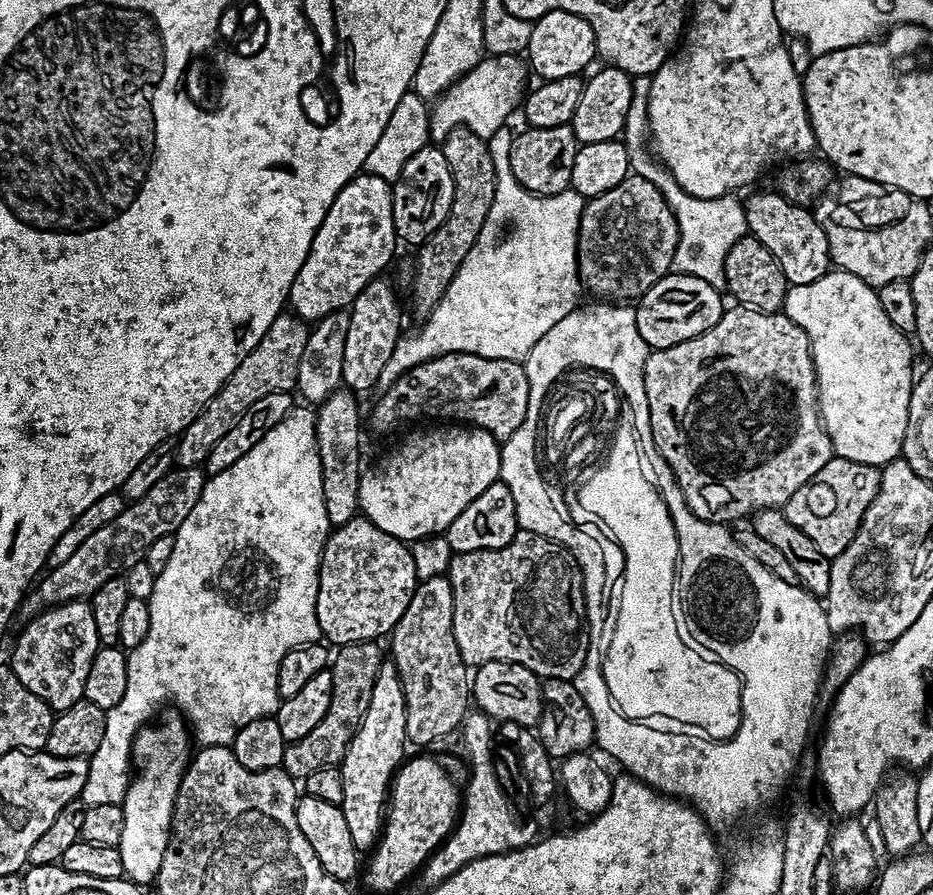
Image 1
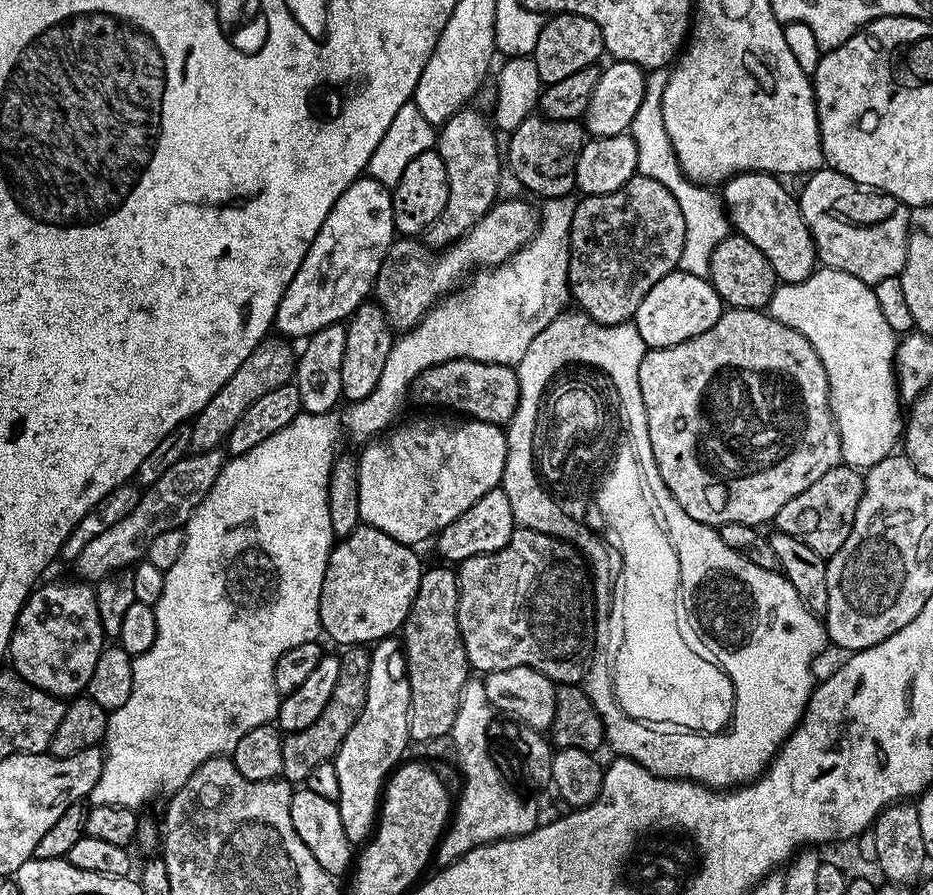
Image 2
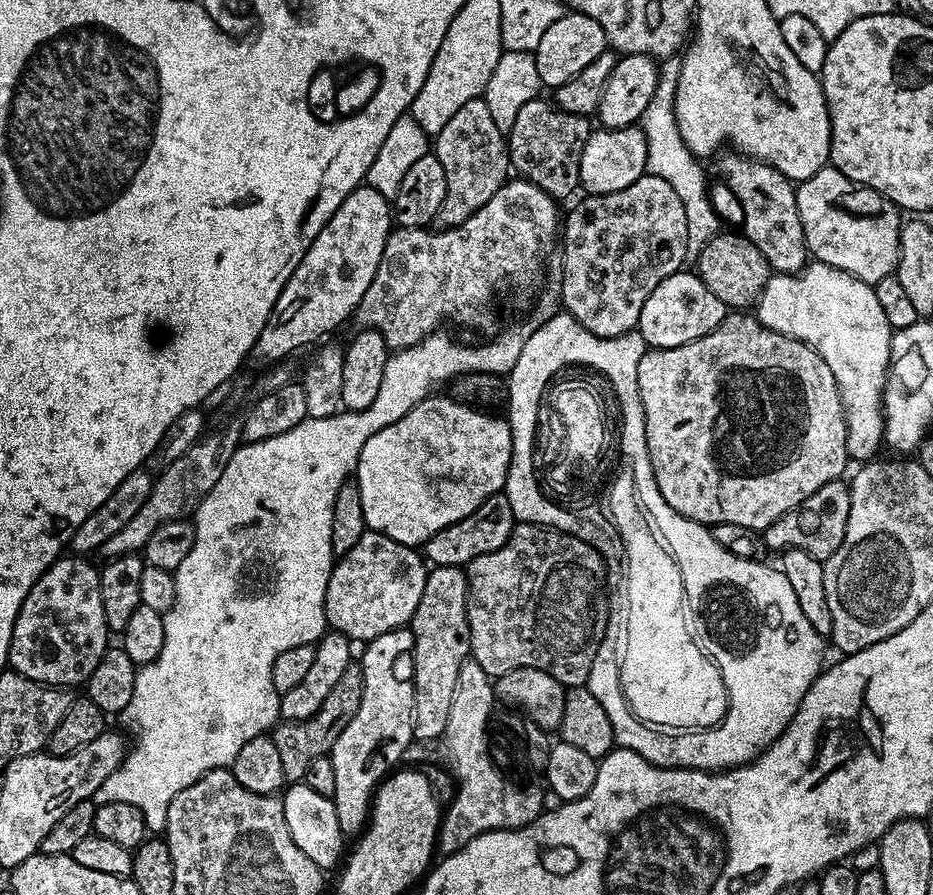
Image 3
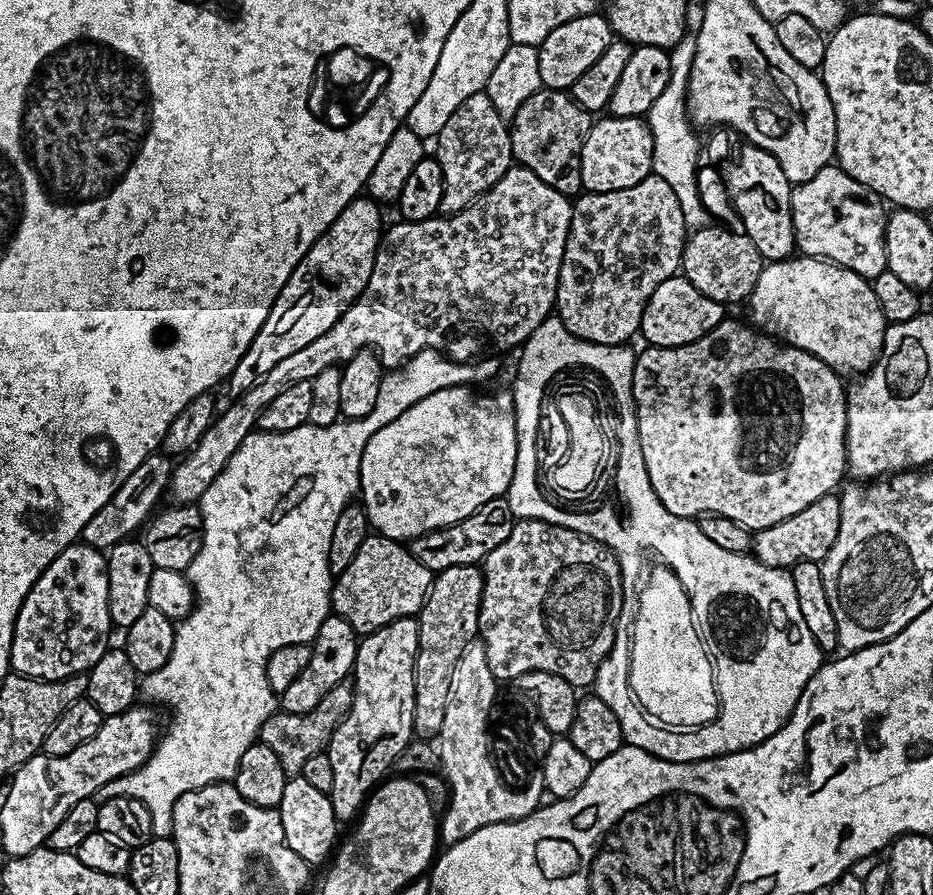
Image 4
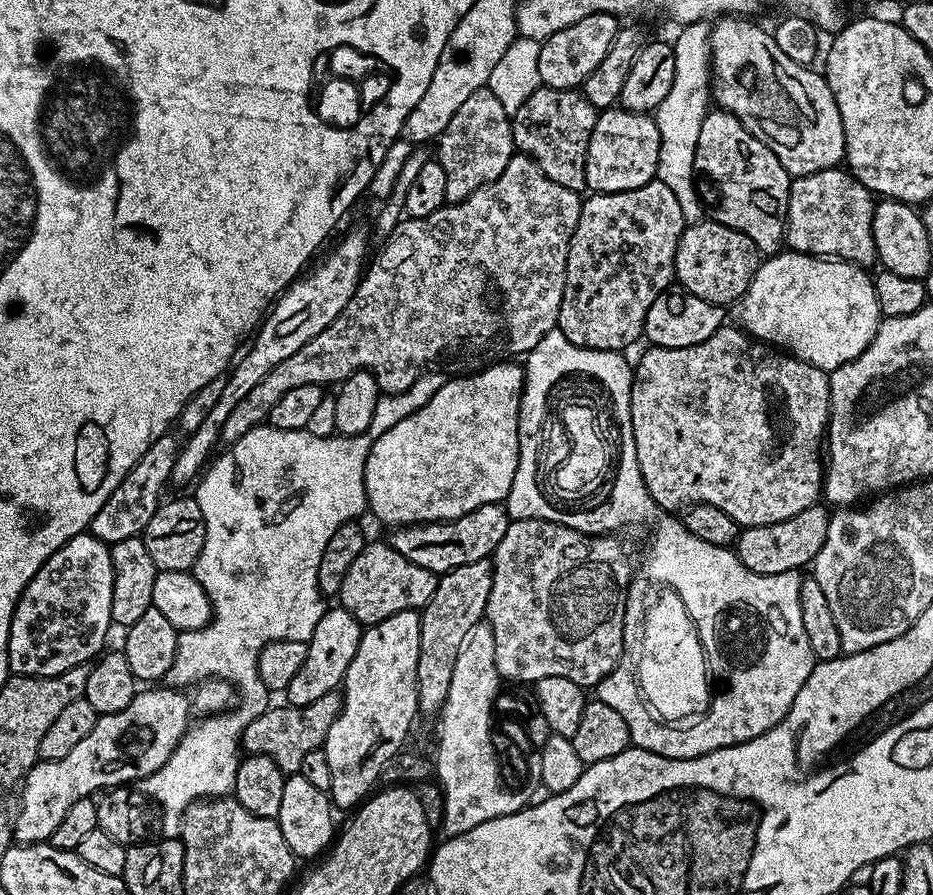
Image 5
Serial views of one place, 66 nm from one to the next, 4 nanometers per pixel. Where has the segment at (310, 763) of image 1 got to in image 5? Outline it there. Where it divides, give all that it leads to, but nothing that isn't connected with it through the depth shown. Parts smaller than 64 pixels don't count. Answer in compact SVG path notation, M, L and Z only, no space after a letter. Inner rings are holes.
M334 691L322 694L322 698L318 698L318 702L310 702L310 706L269 706L261 716L254 718L254 722L250 722L250 726L246 726L243 751L249 756L270 758L270 762L274 762L286 774L299 773L306 754L310 754L310 750L323 748L326 734L330 734L330 726L334 726L334 718L338 718L343 705L343 695Z

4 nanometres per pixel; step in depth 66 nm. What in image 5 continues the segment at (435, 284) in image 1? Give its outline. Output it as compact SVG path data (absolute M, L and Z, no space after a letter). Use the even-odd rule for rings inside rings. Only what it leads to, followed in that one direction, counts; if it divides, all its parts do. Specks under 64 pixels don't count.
M487 86L475 90L455 111L450 124L440 134L438 145L438 159L442 170L446 170L446 201L457 204L470 198L474 190L494 182L494 178L506 170L514 155L510 113L502 110L502 102L494 98Z

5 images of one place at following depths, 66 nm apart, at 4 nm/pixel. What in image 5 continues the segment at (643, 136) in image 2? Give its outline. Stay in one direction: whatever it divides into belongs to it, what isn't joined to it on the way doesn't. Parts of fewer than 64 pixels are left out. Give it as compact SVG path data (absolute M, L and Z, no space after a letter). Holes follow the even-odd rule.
M707 23L686 25L676 33L676 40L671 41L674 50L674 82L654 113L660 135L656 179L674 190L674 198L678 198L678 207L681 208L685 221L695 222L705 215L692 176L694 177L696 166L698 130L702 130L702 122L710 111L712 42Z

